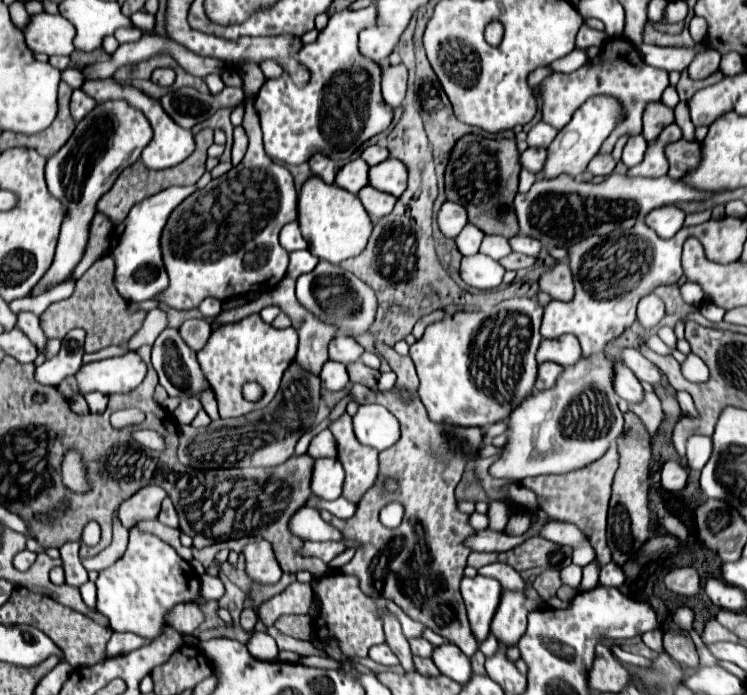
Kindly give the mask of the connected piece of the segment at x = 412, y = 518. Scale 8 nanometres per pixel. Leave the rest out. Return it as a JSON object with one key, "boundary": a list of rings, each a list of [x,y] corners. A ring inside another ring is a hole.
{"boundary":[[[377,341],[375,346],[397,374],[397,390],[381,394],[355,384],[351,388],[351,398],[359,404],[377,402],[389,408],[391,414],[395,414],[401,422],[401,440],[379,454],[379,484],[375,484],[363,496],[353,518],[341,520],[327,510],[321,510],[321,516],[325,522],[333,524],[343,534],[343,538],[355,540],[359,544],[353,560],[341,570],[359,578],[359,586],[367,596],[391,598],[409,618],[421,622],[435,634],[443,636],[447,642],[459,646],[459,650],[471,658],[477,652],[477,640],[471,636],[459,582],[467,566],[467,556],[471,554],[461,542],[475,530],[469,526],[469,514],[457,510],[453,492],[461,480],[467,460],[475,458],[481,448],[483,430],[431,422],[425,406],[417,396],[419,378],[413,360],[409,356],[397,354],[392,347],[382,342]],[[403,390],[413,394],[409,402],[399,396]],[[385,480],[393,480],[397,490],[387,492],[383,488]],[[389,500],[399,500],[405,506],[403,524],[393,530],[379,524],[379,510]]]}

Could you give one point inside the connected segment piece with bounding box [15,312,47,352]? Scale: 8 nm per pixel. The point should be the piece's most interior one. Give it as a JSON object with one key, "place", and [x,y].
{"place":[27,321]}

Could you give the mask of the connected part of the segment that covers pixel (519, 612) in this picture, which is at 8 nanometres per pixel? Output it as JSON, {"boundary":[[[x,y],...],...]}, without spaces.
{"boundary":[[[527,582],[527,592],[509,592],[501,596],[501,604],[491,620],[491,634],[505,646],[515,646],[527,628],[527,612],[539,608],[539,594]]]}

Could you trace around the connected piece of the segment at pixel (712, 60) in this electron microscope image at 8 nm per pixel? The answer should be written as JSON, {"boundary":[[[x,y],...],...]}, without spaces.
{"boundary":[[[705,48],[701,54],[695,56],[695,62],[691,62],[689,66],[689,76],[695,80],[701,80],[703,76],[713,74],[719,68],[719,60],[721,54],[715,48]]]}

